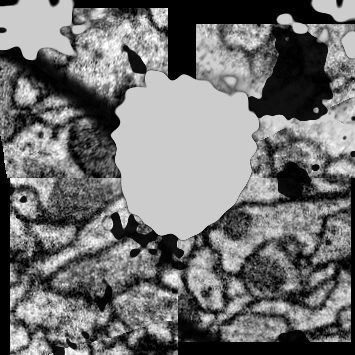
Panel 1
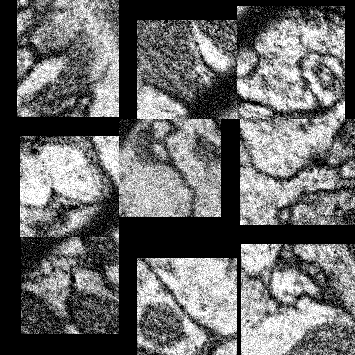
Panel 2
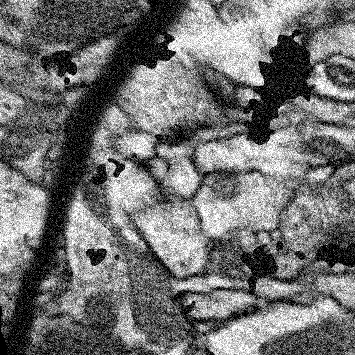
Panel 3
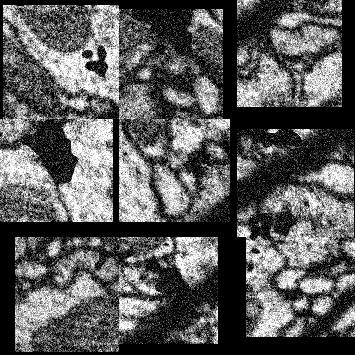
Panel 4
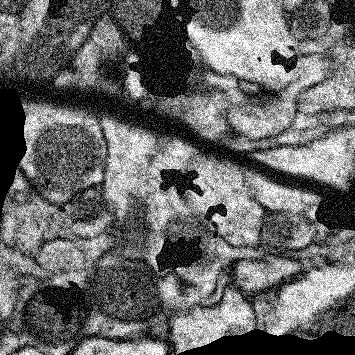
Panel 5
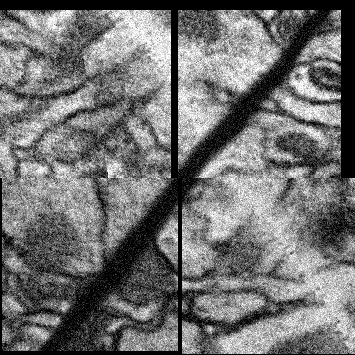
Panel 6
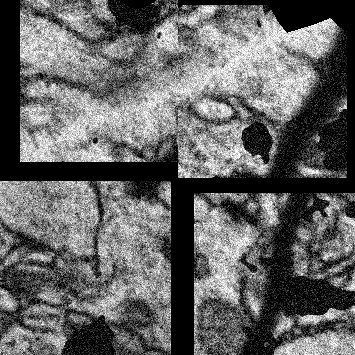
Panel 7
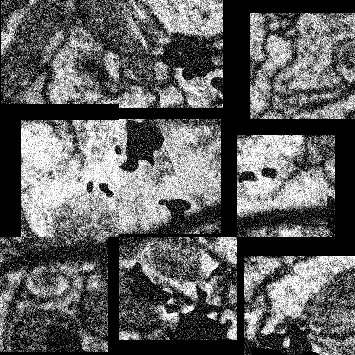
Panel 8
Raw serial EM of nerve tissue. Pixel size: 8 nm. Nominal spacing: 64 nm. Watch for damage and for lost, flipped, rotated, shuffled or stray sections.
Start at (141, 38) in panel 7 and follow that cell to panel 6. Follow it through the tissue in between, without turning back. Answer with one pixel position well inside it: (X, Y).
(46, 80)

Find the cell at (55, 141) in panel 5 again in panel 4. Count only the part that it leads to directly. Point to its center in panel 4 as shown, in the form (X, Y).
(12, 191)

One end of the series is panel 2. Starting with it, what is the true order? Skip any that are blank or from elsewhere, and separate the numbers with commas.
2, 8, 5, 4, 3, 6, 1, 7

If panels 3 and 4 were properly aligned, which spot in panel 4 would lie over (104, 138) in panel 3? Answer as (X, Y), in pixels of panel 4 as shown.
(258, 278)

